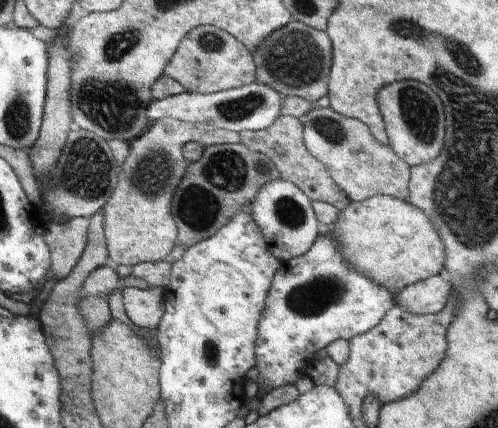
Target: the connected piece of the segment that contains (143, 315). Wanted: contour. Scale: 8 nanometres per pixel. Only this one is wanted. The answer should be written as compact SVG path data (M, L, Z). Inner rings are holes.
M124 288L125 314L133 324L145 330L156 330L165 314L164 288Z

